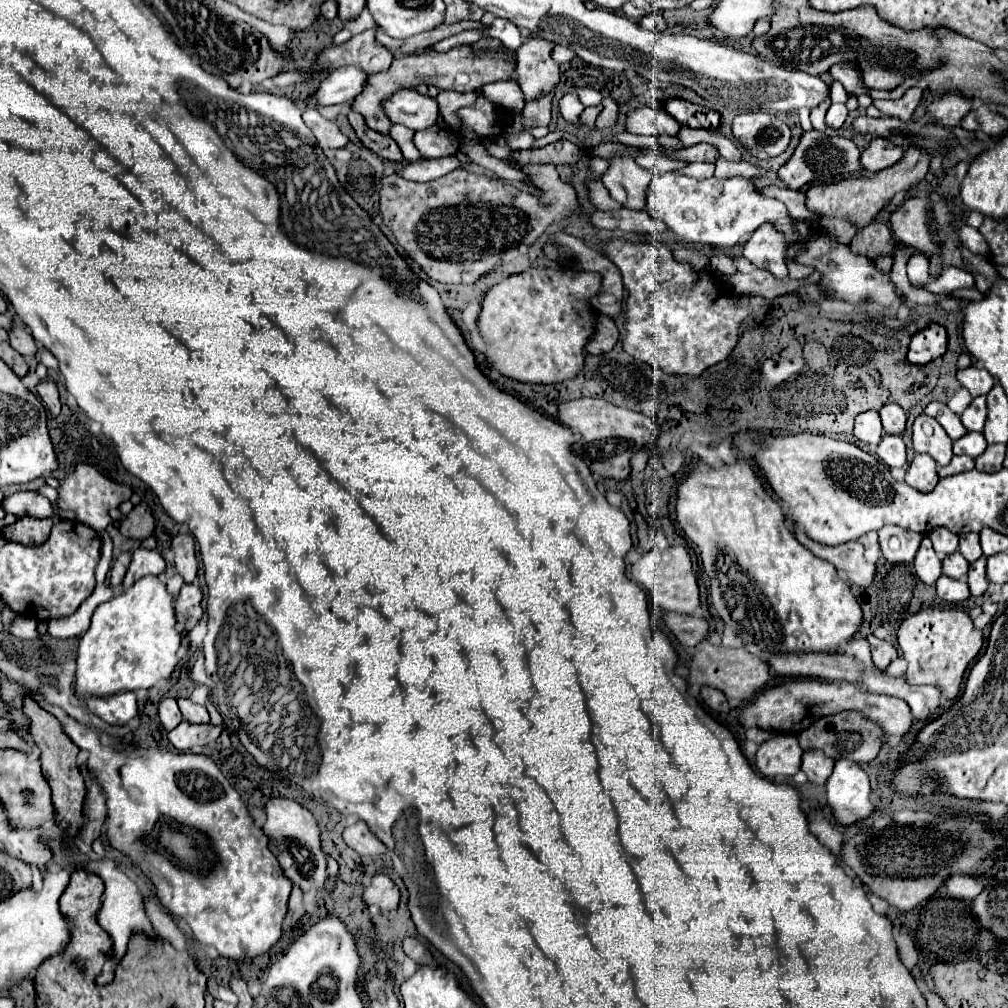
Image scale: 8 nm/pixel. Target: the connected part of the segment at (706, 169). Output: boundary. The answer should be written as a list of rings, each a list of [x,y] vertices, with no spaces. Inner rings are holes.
[[[692,163],[692,165],[686,165],[682,169],[676,169],[674,173],[696,177],[696,179],[708,179],[714,175],[714,165],[712,163]]]

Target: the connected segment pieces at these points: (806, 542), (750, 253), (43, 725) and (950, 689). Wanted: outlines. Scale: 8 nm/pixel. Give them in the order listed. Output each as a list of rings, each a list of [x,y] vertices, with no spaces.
[[[796,531],[796,539],[806,549],[810,549],[816,557],[830,561],[836,569],[844,569],[848,583],[854,583],[858,587],[874,585],[876,567],[874,567],[874,563],[866,561],[862,543],[850,541],[850,543],[844,543],[844,545],[826,547],[826,545],[820,545],[820,543],[812,543],[812,539],[808,539],[806,535],[800,535],[800,531]]]
[[[764,223],[752,233],[748,243],[744,245],[742,255],[758,269],[768,269],[776,277],[784,277],[788,273],[786,267],[788,247],[790,243],[786,241],[786,235],[772,227],[772,223]]]
[[[32,695],[24,697],[24,705],[22,705],[24,715],[30,719],[30,735],[34,739],[34,743],[40,747],[42,755],[40,755],[40,763],[42,763],[42,773],[52,789],[52,801],[54,807],[58,811],[58,825],[62,825],[66,829],[66,833],[72,837],[78,833],[78,829],[86,823],[82,819],[82,805],[84,805],[84,795],[86,795],[86,787],[84,787],[84,779],[76,767],[76,755],[78,755],[78,745],[62,731],[60,721],[44,711],[34,699]]]
[[[928,607],[928,609],[922,609],[922,611],[918,611],[912,617],[902,621],[902,625],[898,629],[898,645],[902,649],[902,657],[908,663],[908,669],[906,669],[906,681],[908,683],[912,683],[912,685],[936,685],[942,691],[944,701],[956,701],[960,695],[960,685],[962,685],[964,673],[982,649],[982,631],[974,627],[972,619],[964,611]]]

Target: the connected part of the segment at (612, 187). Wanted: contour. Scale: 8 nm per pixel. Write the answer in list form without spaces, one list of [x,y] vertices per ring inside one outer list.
[[[614,157],[610,159],[610,169],[602,175],[602,183],[608,189],[610,197],[616,199],[622,207],[640,211],[644,209],[644,195],[652,173],[636,165],[632,157]]]

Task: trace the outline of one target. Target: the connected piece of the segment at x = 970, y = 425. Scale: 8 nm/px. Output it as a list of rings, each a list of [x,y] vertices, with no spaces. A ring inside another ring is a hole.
[[[980,395],[976,397],[968,409],[962,413],[962,423],[968,431],[984,431],[984,423],[986,423],[986,397]]]

